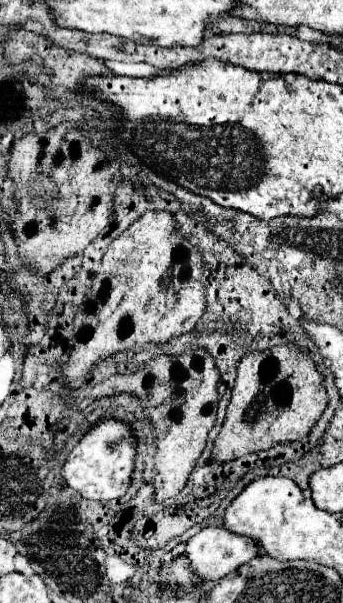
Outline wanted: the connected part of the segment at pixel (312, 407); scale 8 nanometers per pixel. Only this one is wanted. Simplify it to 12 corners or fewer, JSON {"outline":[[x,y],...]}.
{"outline":[[297,342],[247,352],[211,460],[305,436],[325,378]]}

